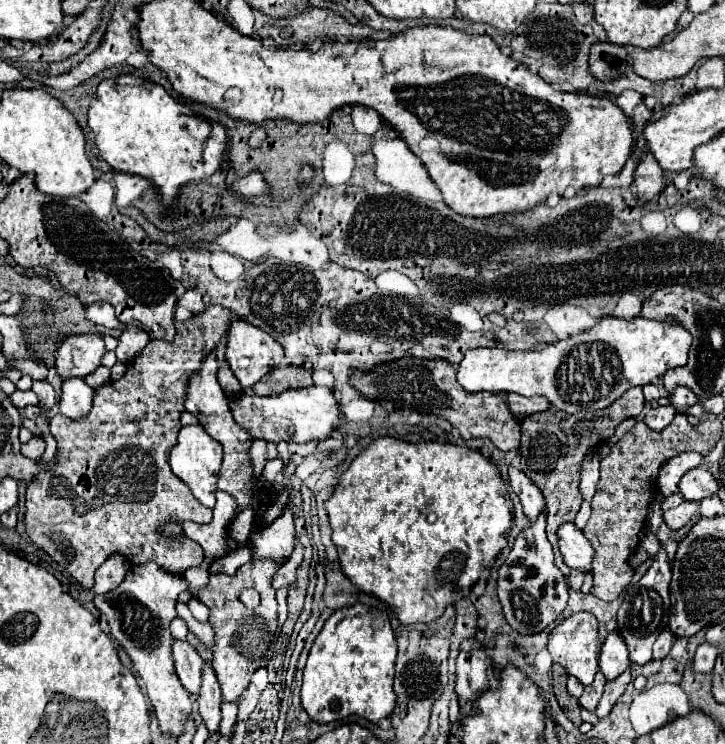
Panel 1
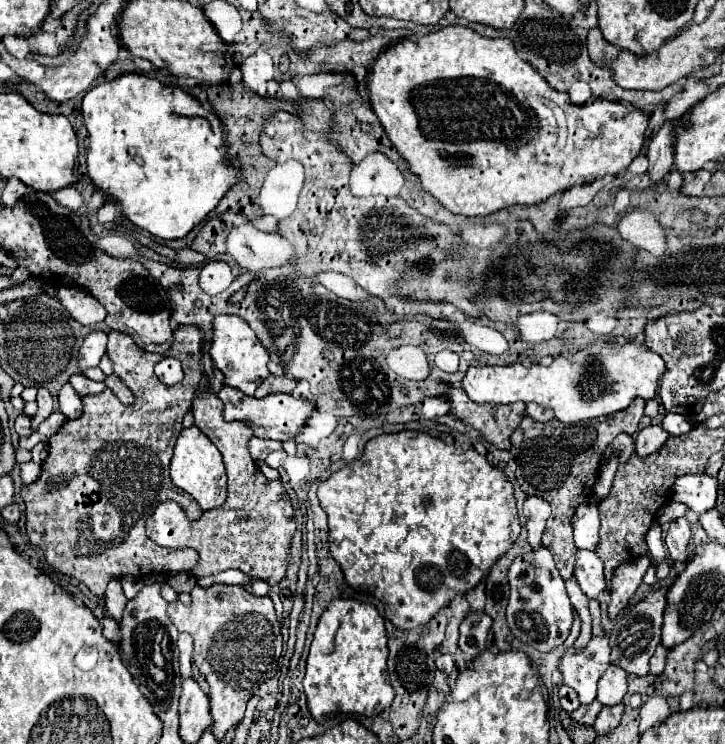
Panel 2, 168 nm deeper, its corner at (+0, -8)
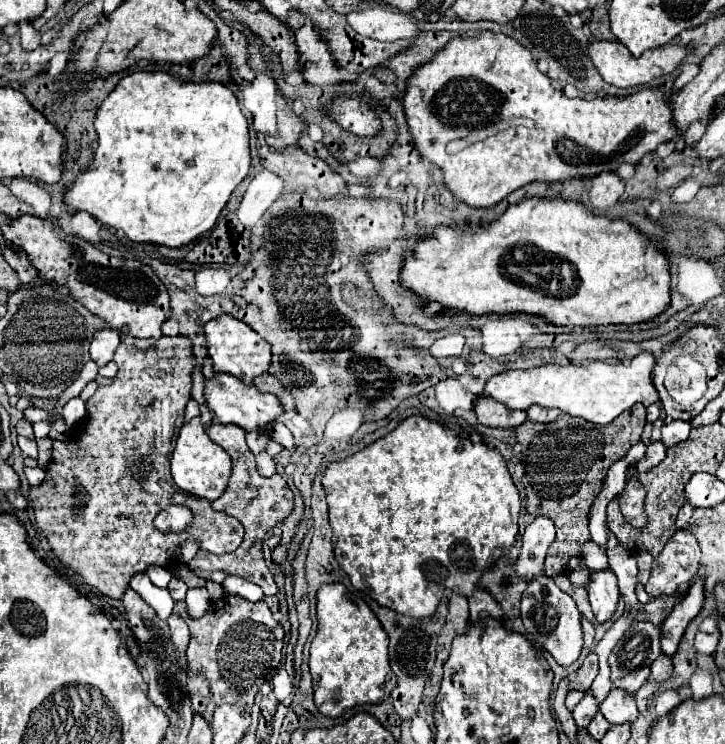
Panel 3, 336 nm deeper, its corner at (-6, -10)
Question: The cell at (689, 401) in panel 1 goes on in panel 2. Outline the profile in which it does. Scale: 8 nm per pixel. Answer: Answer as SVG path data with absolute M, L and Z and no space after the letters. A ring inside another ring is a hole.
M668 412L668 414L662 418L662 428L664 428L670 436L680 436L680 434L686 434L686 432L692 428L692 424L690 424L690 420L688 420L686 416Z

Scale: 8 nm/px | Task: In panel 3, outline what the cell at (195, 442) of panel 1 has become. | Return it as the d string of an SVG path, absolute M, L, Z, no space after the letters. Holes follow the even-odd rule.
M194 418L192 422L184 424L178 434L174 454L172 454L172 478L174 478L176 486L186 490L188 494L194 494L194 496L206 498L208 502L214 502L226 490L230 474L232 474L230 456L216 442L212 442L206 436L200 418Z

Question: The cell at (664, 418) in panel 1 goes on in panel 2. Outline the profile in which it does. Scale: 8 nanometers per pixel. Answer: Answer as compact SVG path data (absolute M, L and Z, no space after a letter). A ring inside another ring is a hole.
M646 426L636 434L636 454L640 458L646 458L658 452L666 440L668 440L668 434L662 426Z

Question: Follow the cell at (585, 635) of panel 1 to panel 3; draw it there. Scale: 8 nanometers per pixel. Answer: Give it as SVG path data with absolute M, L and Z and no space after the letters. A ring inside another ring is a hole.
M584 690L584 698L580 700L580 704L572 712L572 716L576 720L576 726L586 728L588 722L596 716L596 712L598 712L598 700L594 698L592 690Z

